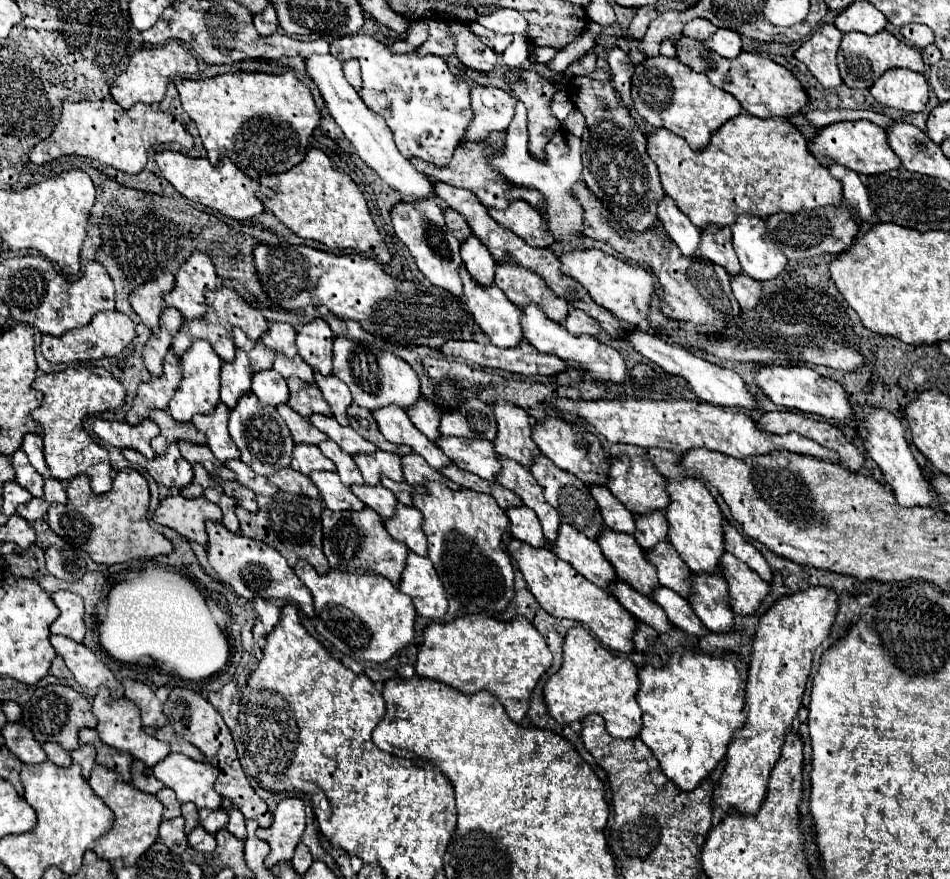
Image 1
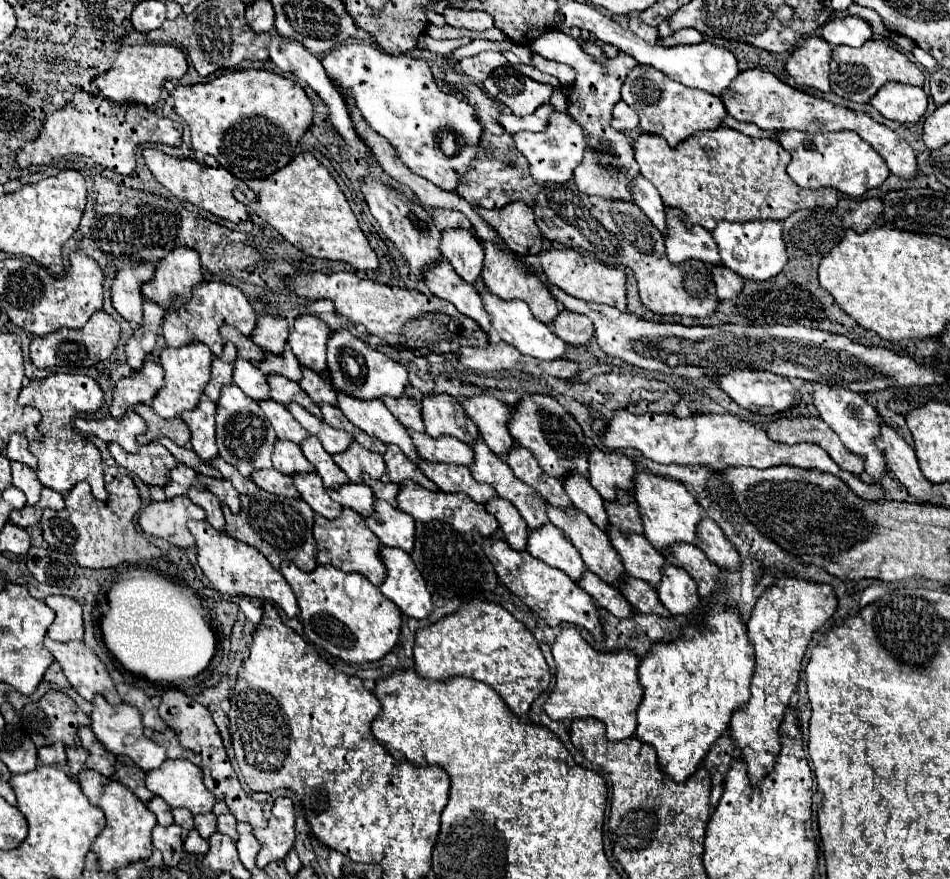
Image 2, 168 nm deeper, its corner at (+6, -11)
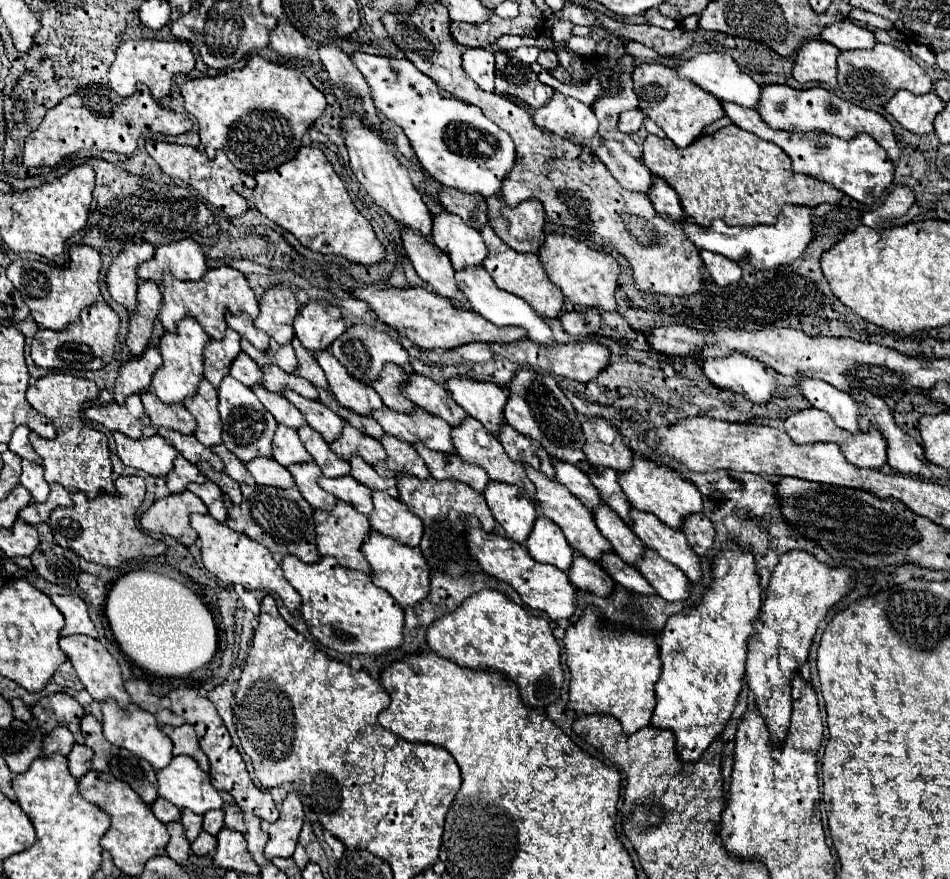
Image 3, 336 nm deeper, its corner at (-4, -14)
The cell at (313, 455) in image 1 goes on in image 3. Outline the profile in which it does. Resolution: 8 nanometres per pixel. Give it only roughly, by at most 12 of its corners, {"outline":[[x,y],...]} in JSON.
{"outline":[[278,426],[272,458],[282,466],[312,462],[296,430]]}

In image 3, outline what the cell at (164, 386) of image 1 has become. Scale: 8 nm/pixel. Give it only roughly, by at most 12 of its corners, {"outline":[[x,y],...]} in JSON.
{"outline":[[156,348],[130,356],[118,370],[114,400],[150,386],[162,366]]}

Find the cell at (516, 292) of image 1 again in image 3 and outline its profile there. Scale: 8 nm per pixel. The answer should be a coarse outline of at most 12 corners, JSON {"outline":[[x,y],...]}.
{"outline":[[482,226],[482,266],[496,286],[558,318],[564,294],[536,254],[506,246]]}

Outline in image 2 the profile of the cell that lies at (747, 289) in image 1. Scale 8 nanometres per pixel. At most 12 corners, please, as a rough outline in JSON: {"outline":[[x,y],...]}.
{"outline":[[712,267],[716,295],[732,301],[740,295],[744,279],[728,267]]}

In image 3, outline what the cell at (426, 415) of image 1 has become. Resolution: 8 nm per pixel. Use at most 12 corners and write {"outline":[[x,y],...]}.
{"outline":[[386,364],[372,388],[384,406],[412,412],[412,402],[400,392],[406,370]]}

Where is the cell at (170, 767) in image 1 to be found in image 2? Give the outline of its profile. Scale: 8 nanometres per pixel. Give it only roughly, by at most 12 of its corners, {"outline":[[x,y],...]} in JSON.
{"outline":[[166,759],[146,787],[170,807],[210,813],[216,799],[202,769]]}

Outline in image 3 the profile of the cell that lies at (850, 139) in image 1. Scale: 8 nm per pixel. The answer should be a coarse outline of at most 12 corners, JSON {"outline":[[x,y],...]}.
{"outline":[[722,104],[742,130],[778,144],[792,170],[874,204],[894,164],[874,138],[782,132]]}

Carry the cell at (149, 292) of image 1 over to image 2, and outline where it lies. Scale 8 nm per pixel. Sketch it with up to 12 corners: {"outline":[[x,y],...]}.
{"outline":[[150,263],[126,267],[114,277],[112,305],[134,327],[142,321],[140,285]]}

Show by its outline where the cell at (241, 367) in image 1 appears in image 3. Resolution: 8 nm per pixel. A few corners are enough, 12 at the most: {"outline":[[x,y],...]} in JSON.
{"outline":[[232,328],[222,340],[208,340],[204,378],[218,388],[240,354]]}

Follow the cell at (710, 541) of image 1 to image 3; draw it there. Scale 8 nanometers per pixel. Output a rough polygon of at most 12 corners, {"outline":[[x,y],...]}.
{"outline":[[634,456],[618,484],[638,510],[680,530],[702,494],[676,470]]}

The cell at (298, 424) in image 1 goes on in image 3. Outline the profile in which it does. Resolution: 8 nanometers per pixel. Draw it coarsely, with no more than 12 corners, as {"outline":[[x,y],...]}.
{"outline":[[250,388],[278,424],[298,430],[304,416],[282,394]]}

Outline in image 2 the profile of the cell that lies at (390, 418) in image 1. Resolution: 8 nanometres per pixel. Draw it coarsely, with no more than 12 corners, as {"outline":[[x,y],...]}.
{"outline":[[338,393],[338,407],[364,433],[420,465],[424,459],[382,401]]}

